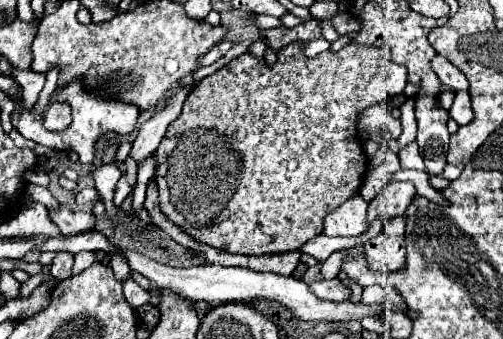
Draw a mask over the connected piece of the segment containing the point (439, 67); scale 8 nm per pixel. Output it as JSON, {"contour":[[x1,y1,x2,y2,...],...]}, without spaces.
{"contour":[[435,56,431,60,431,66,433,66,435,74,439,76,439,80,443,82,443,86,447,86,449,90,457,92,457,90,467,90,469,88,469,82,467,82,465,74,457,66,453,66,447,58]]}

